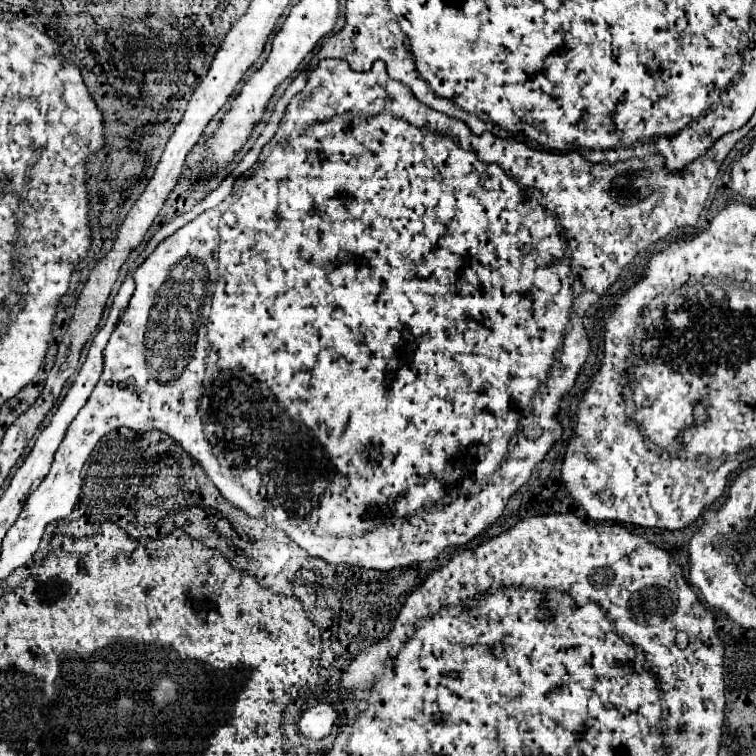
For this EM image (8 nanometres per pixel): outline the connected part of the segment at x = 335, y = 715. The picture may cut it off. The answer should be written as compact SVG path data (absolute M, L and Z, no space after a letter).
M318 703L300 717L300 733L310 739L324 739L330 735L340 715L342 711L338 711L334 703Z

